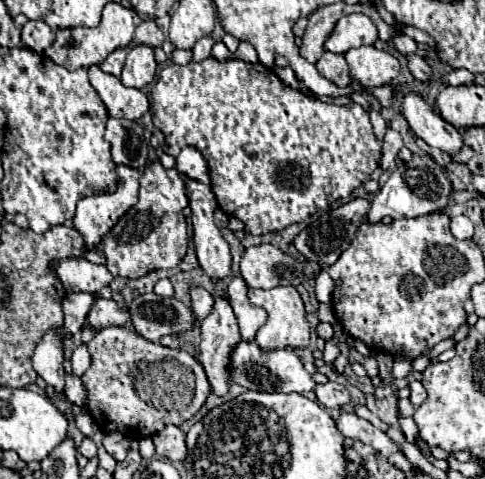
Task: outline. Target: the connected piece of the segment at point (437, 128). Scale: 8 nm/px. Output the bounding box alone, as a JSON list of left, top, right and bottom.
[402,92,462,154]

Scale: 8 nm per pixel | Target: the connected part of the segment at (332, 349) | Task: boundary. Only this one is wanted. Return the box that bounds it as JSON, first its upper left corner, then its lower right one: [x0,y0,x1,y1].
[322,336,339,364]

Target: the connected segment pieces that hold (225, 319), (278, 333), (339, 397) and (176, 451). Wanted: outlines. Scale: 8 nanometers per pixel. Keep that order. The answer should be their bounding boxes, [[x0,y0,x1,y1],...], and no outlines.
[[198,296,240,396],[250,286,310,348],[316,382,350,408],[152,426,186,460]]

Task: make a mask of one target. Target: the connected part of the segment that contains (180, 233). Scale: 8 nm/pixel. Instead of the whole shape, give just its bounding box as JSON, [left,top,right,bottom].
[100,162,188,278]

